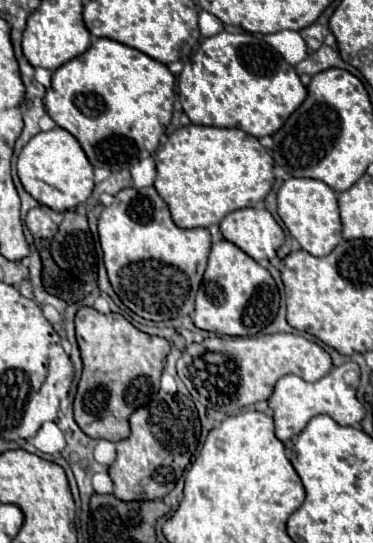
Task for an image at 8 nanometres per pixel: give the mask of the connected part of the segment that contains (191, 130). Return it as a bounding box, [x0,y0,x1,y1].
[153,125,273,229]

